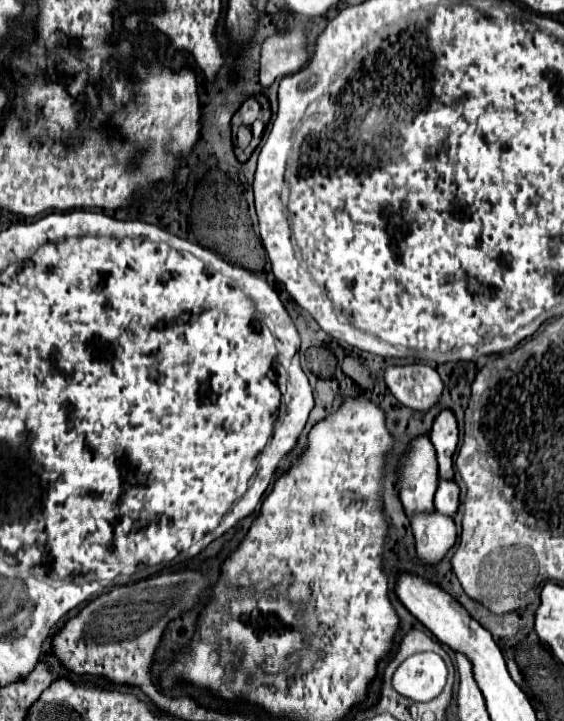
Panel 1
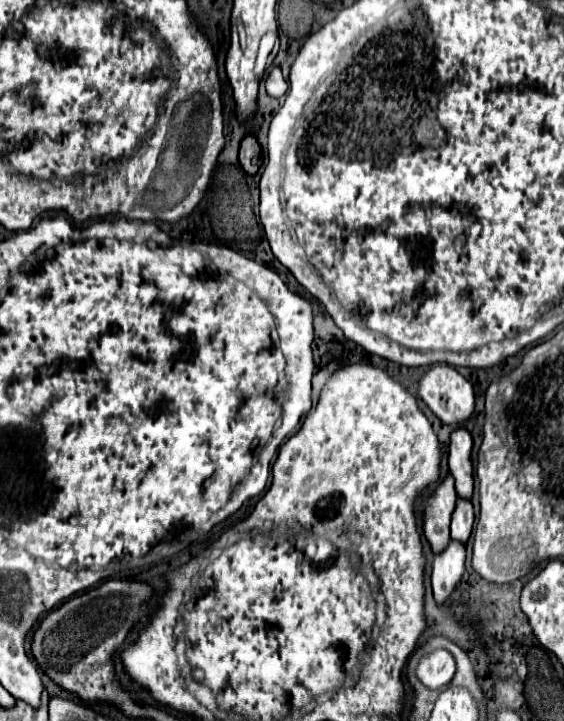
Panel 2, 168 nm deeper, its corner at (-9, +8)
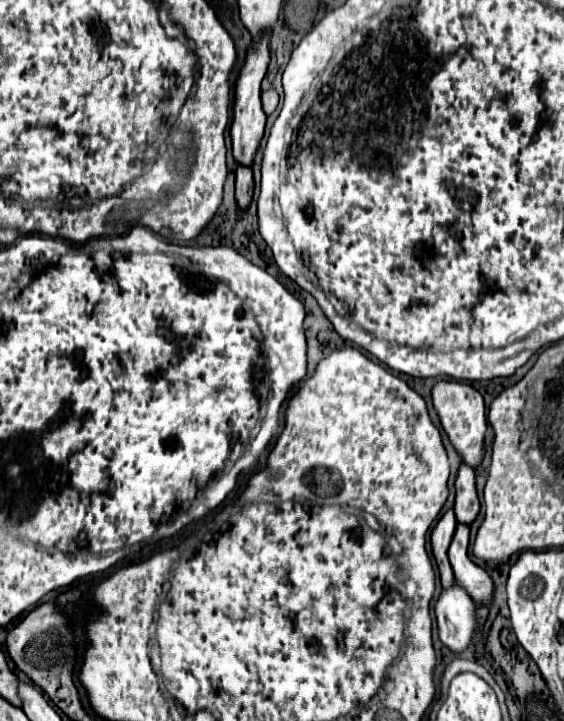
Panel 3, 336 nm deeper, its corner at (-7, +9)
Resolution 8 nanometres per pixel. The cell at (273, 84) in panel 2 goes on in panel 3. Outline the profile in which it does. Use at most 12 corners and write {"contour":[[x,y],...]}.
{"contour":[[274,88],[262,92],[262,106],[272,114],[278,106]]}

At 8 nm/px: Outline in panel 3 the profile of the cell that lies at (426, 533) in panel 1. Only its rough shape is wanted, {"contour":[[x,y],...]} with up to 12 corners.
{"contour":[[454,582],[436,600],[440,640],[462,652],[474,632],[474,602]]}

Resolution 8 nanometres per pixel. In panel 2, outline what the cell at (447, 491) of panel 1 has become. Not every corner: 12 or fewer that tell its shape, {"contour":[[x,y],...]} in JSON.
{"contour":[[458,499],[452,539],[468,543],[474,525],[472,503]]}

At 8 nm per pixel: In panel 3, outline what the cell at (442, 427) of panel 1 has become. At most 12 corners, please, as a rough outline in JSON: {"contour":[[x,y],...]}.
{"contour":[[458,468],[456,520],[472,524],[480,510],[474,468]]}

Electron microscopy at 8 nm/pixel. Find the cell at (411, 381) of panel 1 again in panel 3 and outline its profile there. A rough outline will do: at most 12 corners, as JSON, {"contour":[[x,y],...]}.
{"contour":[[438,380],[432,404],[470,466],[484,454],[484,398],[470,384]]}

